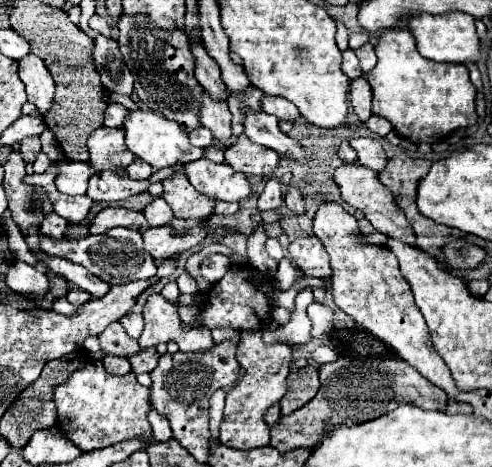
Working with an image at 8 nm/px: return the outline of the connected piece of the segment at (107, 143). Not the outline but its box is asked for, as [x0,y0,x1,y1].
[89,127,135,171]

